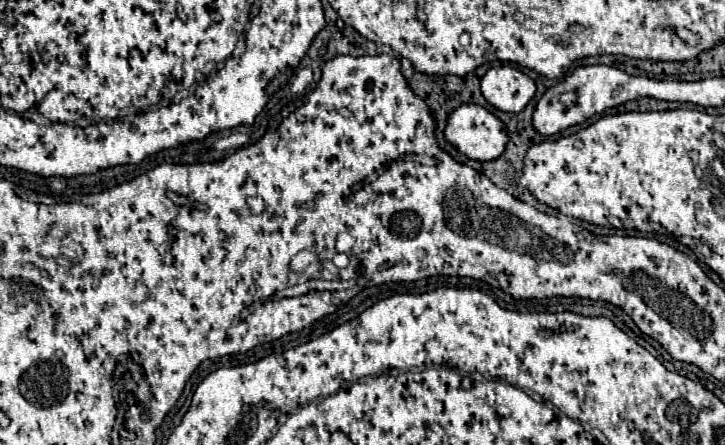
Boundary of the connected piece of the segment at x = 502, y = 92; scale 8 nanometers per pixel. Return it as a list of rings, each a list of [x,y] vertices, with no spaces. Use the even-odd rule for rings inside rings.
[[[491,67],[481,79],[483,97],[497,109],[519,113],[533,99],[537,87],[529,75],[515,67]]]

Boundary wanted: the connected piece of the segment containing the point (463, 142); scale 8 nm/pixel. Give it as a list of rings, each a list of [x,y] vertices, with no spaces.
[[[461,105],[461,107],[457,107],[447,119],[445,139],[449,143],[453,143],[469,159],[477,159],[477,161],[493,161],[493,159],[497,159],[505,151],[505,147],[509,143],[505,123],[497,115],[493,115],[491,111],[481,107],[481,105]]]

